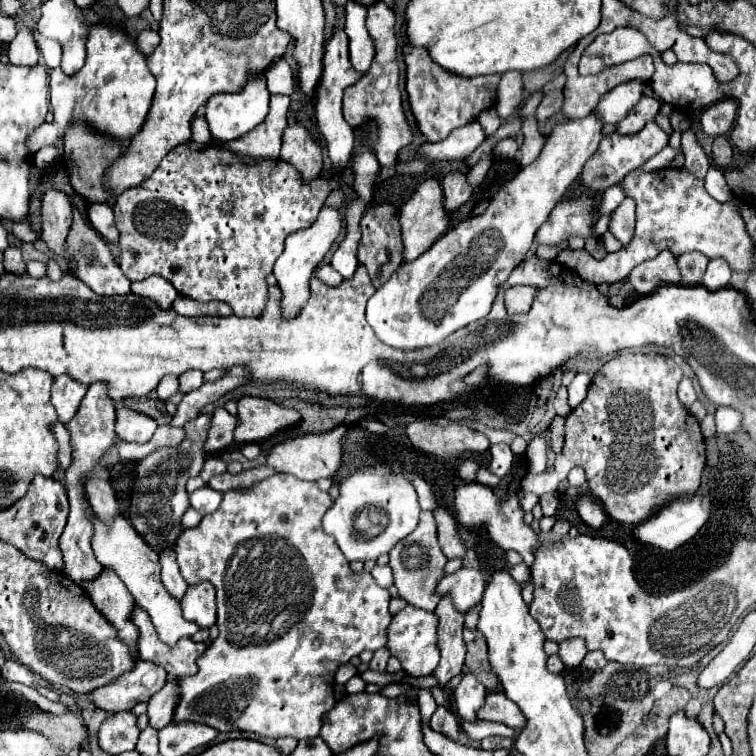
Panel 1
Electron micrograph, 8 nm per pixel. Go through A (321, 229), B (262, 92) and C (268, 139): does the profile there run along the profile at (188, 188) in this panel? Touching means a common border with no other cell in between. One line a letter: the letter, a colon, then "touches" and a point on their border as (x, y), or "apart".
A: touches (292, 233)
B: touches (217, 141)
C: touches (247, 154)

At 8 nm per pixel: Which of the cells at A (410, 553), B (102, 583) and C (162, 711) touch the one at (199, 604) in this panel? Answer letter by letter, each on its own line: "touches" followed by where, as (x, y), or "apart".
A: apart
B: apart
C: apart

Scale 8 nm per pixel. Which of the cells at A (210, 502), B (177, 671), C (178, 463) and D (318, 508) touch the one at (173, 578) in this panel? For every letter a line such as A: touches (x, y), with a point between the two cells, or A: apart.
A: apart
B: apart
C: touches (166, 550)
D: touches (178, 568)

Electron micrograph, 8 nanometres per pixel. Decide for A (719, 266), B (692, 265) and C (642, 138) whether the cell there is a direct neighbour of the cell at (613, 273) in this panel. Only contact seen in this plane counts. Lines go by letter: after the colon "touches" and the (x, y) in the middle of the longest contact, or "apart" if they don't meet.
A: touches (723, 259)
B: touches (695, 251)
C: touches (628, 173)

